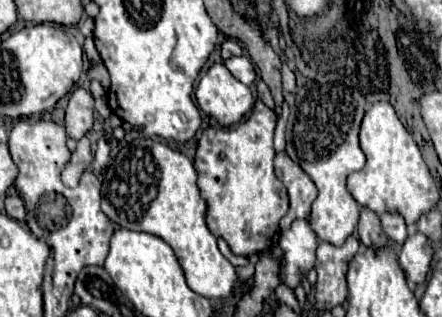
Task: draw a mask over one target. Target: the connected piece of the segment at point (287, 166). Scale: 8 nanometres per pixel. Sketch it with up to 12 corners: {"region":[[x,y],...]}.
{"region":[[286,153],[274,167],[286,185],[290,209],[280,221],[288,229],[308,217],[318,189]]}

